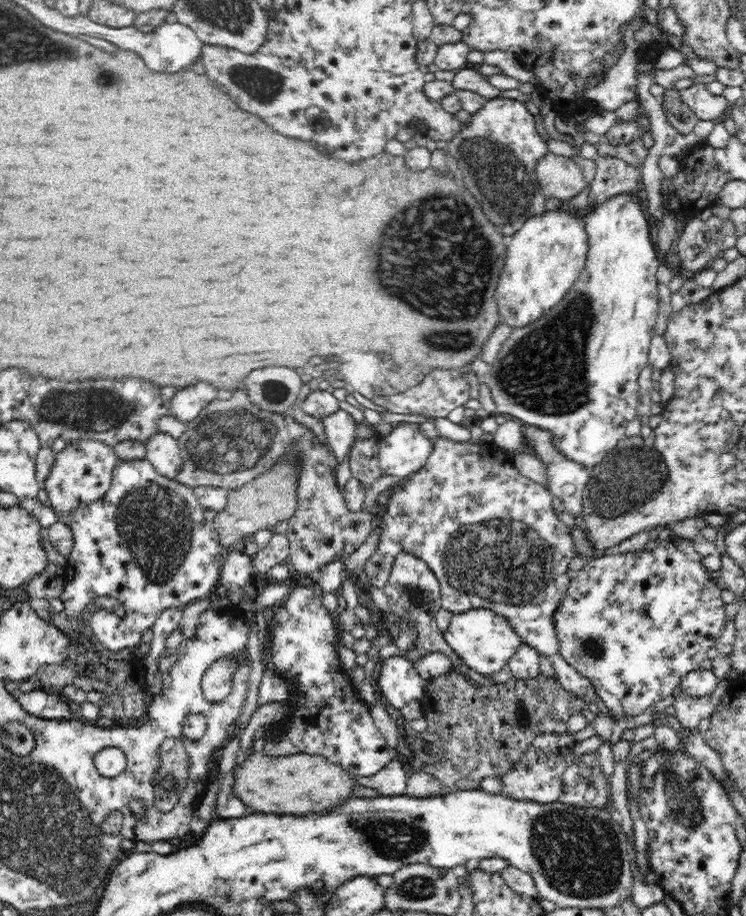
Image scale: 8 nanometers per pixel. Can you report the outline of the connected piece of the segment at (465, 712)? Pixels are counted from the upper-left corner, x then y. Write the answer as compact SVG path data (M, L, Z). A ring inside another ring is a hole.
M454 668L427 680L420 703L427 730L444 740L443 748L446 750L444 764L438 768L436 764L424 764L421 768L440 781L444 795L478 789L482 778L501 778L528 752L536 734L564 732L568 729L568 721L578 717L582 708L587 708L582 699L567 691L559 681L542 674L529 679L513 678L505 684L495 683L494 686L476 689L464 679L464 674Z

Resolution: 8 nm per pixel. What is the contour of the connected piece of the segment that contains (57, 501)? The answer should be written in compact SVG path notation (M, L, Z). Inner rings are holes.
M78 438L68 442L54 456L52 470L44 480L44 491L50 501L48 508L56 513L58 520L66 513L101 500L110 490L114 470L120 462L112 446L90 438Z

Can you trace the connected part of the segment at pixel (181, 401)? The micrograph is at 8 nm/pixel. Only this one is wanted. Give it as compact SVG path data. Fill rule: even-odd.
M198 382L196 386L182 388L180 392L171 399L170 410L172 416L185 423L192 422L200 413L205 412L206 406L212 401L228 400L233 396L232 391L220 390L216 392L214 386L206 382Z

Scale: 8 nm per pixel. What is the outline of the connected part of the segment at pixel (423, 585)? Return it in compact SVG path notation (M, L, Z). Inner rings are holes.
M400 551L392 565L388 584L383 588L388 597L392 613L398 617L406 618L415 624L417 639L414 644L426 648L429 652L444 652L446 656L454 656L454 649L444 642L438 633L436 614L441 610L441 586L436 575L430 570L422 559L414 557L406 551Z

